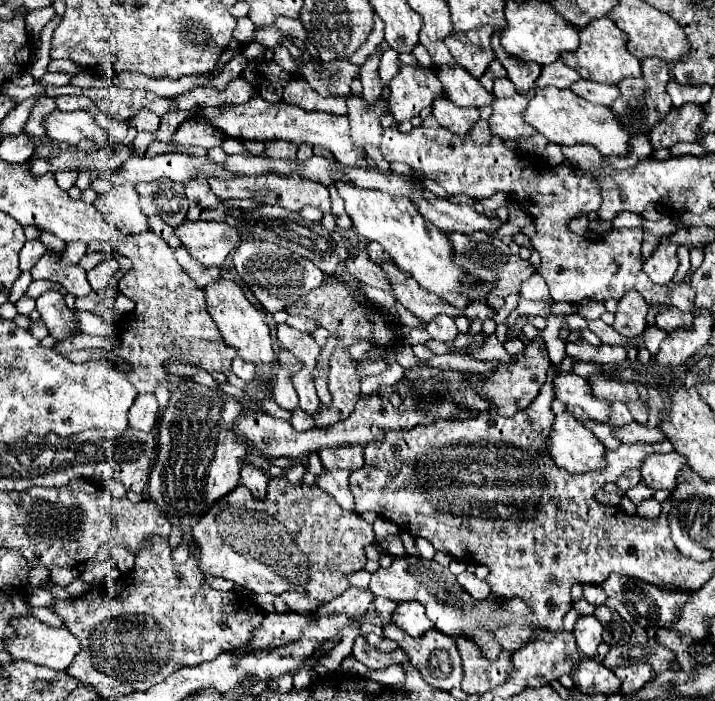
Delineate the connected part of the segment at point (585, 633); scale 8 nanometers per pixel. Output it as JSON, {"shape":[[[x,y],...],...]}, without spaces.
{"shape":[[[581,616],[575,624],[573,636],[577,640],[579,650],[587,656],[587,658],[595,658],[597,646],[601,644],[601,632],[603,626],[595,616]]]}

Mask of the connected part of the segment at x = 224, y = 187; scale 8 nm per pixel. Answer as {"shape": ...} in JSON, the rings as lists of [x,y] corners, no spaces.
{"shape":[[[261,174],[261,176],[237,176],[228,180],[221,180],[219,178],[209,178],[209,186],[211,190],[223,198],[223,200],[233,200],[233,198],[257,198],[263,200],[267,204],[273,206],[281,206],[293,212],[299,212],[303,206],[315,206],[321,208],[323,212],[331,210],[331,198],[329,198],[329,190],[313,180],[301,178],[299,174],[291,174],[291,176],[281,176],[281,174]]]}

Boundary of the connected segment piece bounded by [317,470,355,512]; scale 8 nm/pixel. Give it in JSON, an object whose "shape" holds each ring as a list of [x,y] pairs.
{"shape":[[[333,470],[333,472],[327,472],[325,476],[319,476],[317,486],[323,488],[327,494],[331,494],[343,510],[355,512],[353,494],[349,492],[349,484],[347,484],[349,476],[351,476],[351,470]]]}

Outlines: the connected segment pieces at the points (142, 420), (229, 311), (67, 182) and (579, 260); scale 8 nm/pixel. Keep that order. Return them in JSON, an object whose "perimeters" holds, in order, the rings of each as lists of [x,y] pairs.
{"perimeters":[[[[141,394],[135,398],[133,408],[129,410],[129,426],[143,432],[151,432],[157,422],[157,414],[159,414],[159,406],[157,406],[155,396]]],[[[223,278],[217,284],[205,288],[205,294],[207,294],[207,312],[211,314],[213,322],[217,324],[225,344],[237,348],[237,356],[241,360],[253,362],[257,366],[255,378],[269,380],[271,378],[271,368],[277,364],[277,356],[273,352],[269,326],[265,324],[263,314],[247,300],[243,288],[237,282],[233,282],[233,280],[225,280]]],[[[59,170],[59,172],[55,174],[55,178],[57,178],[57,184],[59,184],[63,190],[69,190],[69,188],[75,184],[75,180],[77,180],[77,172],[75,172],[75,170]]],[[[429,116],[409,134],[401,134],[395,128],[385,128],[379,148],[387,162],[409,164],[441,184],[451,196],[465,194],[483,200],[495,192],[505,192],[507,196],[513,196],[519,206],[523,198],[523,208],[531,214],[537,228],[535,236],[531,238],[533,248],[541,256],[541,266],[537,272],[545,278],[555,302],[581,304],[587,300],[621,300],[627,290],[635,288],[653,308],[669,306],[693,310],[695,290],[687,280],[657,286],[643,272],[641,228],[611,230],[607,236],[597,240],[577,236],[569,230],[569,220],[596,212],[602,203],[597,182],[591,176],[581,176],[581,170],[575,166],[567,162],[549,166],[541,158],[523,162],[523,156],[517,156],[517,152],[509,150],[501,138],[489,132],[489,124],[485,120],[479,120],[465,136],[457,136]]]]}

